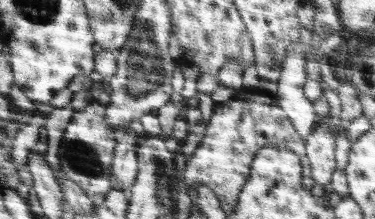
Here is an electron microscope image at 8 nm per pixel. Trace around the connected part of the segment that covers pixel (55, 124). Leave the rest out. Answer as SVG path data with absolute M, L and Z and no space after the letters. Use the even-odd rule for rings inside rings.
M69 104L63 108L54 109L48 114L49 118L47 118L47 124L44 126L48 134L48 147L44 154L44 159L49 166L52 166L52 170L60 169L60 156L58 152L64 132L67 126L69 126L74 112L75 110Z

